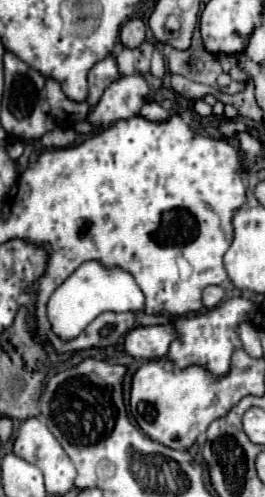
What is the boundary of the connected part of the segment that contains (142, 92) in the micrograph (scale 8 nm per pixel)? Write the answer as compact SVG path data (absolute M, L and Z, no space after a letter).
M142 75L120 77L120 81L114 81L104 91L98 105L90 111L88 121L94 127L100 125L110 127L116 121L138 115L146 97L148 97L148 83Z

